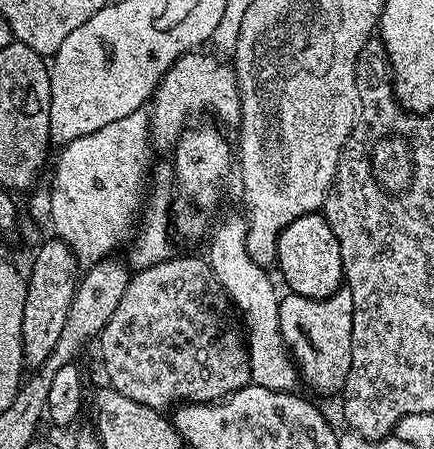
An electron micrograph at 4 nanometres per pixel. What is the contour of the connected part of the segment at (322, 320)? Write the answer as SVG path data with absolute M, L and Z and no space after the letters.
M341 287L334 291L334 295L322 301L291 291L285 292L279 300L278 320L282 339L292 355L303 384L308 384L316 393L339 394L350 375L352 362L354 295L350 295L347 287Z

